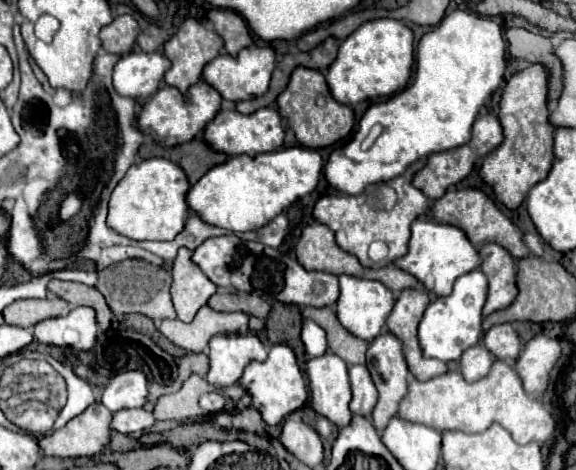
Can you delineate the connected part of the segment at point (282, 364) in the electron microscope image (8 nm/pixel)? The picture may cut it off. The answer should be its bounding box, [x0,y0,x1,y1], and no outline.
[240,345,308,425]

